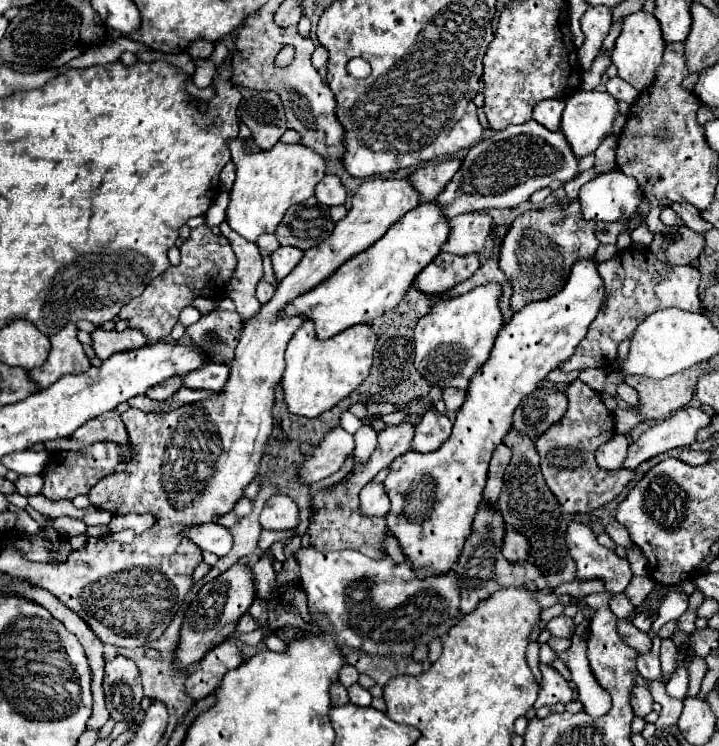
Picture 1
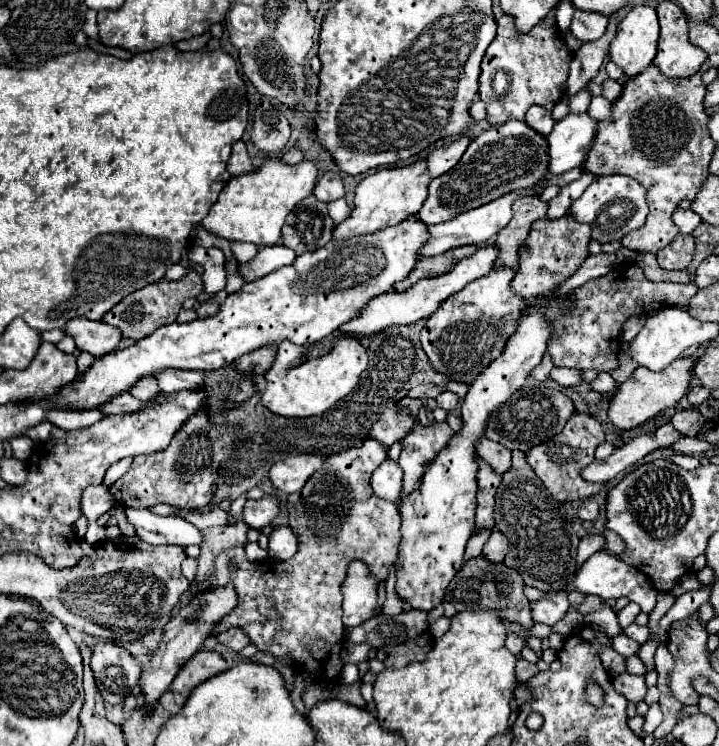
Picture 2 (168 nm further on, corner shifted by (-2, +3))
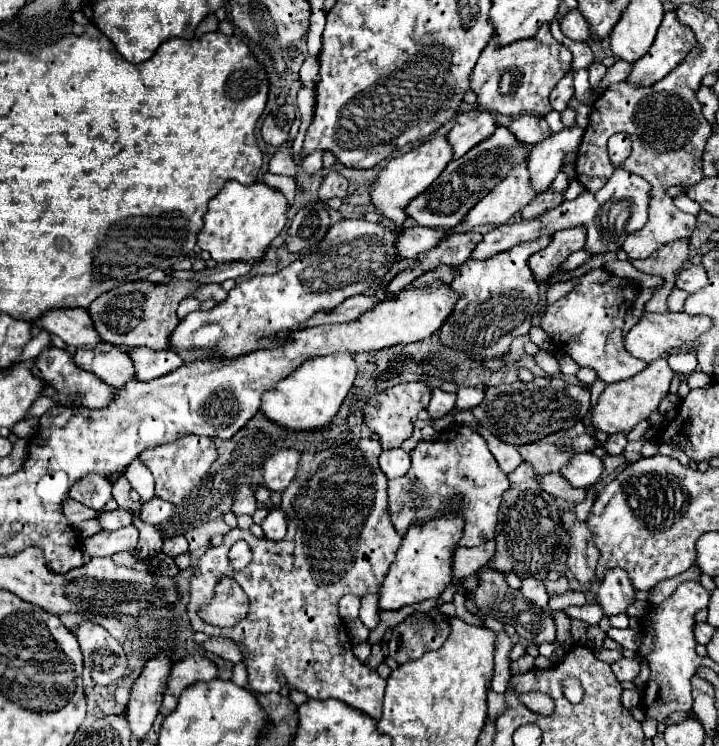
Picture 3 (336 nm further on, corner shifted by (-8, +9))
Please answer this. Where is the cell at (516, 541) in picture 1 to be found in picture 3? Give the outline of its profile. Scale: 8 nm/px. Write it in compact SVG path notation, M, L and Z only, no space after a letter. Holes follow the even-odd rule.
M496 541L482 543L480 547L456 547L452 557L452 575L458 579L474 577L474 573L488 563L494 551L496 551Z

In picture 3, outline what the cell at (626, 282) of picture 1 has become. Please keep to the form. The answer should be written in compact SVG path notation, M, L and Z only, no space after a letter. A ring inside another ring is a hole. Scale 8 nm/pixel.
M592 269L578 279L576 287L570 293L566 293L546 309L540 327L580 367L594 369L598 379L604 383L616 383L648 367L648 363L632 359L632 355L624 351L622 343L624 315L632 307L636 295L638 285L634 281L620 279L602 269Z

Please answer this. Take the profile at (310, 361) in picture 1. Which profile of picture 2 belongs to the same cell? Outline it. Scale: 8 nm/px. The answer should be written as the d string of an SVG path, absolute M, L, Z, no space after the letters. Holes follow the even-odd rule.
M352 335L336 337L332 349L322 357L308 357L310 349L314 349L314 345L294 345L288 339L280 343L276 361L266 373L266 391L262 393L262 401L270 411L282 417L320 415L356 387L362 371L368 365L368 351L360 339Z

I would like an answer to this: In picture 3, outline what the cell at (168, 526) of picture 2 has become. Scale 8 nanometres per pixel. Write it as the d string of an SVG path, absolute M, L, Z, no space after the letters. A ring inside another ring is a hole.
M114 509L114 511L100 511L96 515L98 523L102 529L108 529L108 531L114 531L114 529L120 529L120 527L126 527L132 523L132 513L130 511L124 511L124 509Z

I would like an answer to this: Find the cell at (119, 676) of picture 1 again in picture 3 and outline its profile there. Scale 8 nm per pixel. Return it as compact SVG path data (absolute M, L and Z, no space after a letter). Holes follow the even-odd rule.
M82 621L74 629L74 635L78 637L82 661L90 669L94 683L114 685L128 665L122 645L104 627L92 621Z

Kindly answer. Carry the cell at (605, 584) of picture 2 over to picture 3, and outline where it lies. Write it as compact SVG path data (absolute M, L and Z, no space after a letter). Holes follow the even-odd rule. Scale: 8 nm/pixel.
M620 567L608 571L604 577L604 583L598 585L594 603L602 607L602 613L606 617L624 613L634 603L634 589L632 583L628 583L626 571L620 571Z

